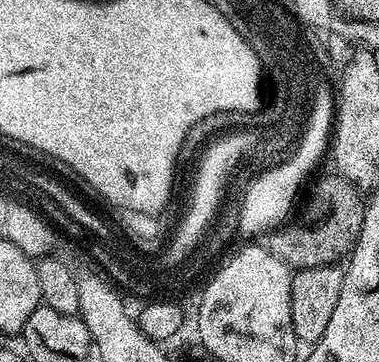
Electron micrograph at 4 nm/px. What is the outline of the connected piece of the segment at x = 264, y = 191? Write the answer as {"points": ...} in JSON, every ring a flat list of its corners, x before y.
{"points":[[330,84,323,86,323,88,317,92,311,126,309,126,309,130,307,130,307,136,305,136,305,140,303,140,301,150,297,152,297,156,289,162,289,166,283,166,283,168,279,168,279,170,275,170,275,172,269,172,267,176,263,176,259,182,255,182,255,184,252,184,250,189,248,189,243,207,243,218,241,218,240,225,240,229,243,229,242,239,253,240,263,236,261,233,261,214,269,214,269,208,287,208,287,206,296,205,301,186,306,179,306,182,310,179,309,174,314,170,324,154,326,157,331,144,334,119,335,94]]}

